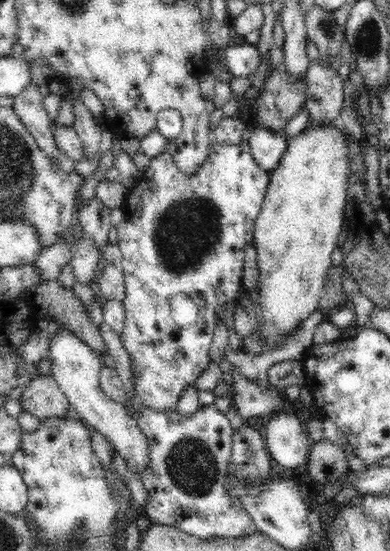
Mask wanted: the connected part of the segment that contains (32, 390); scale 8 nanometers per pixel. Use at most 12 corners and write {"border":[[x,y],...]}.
{"border":[[51,374],[23,388],[20,410],[41,420],[63,418],[70,406]]}

